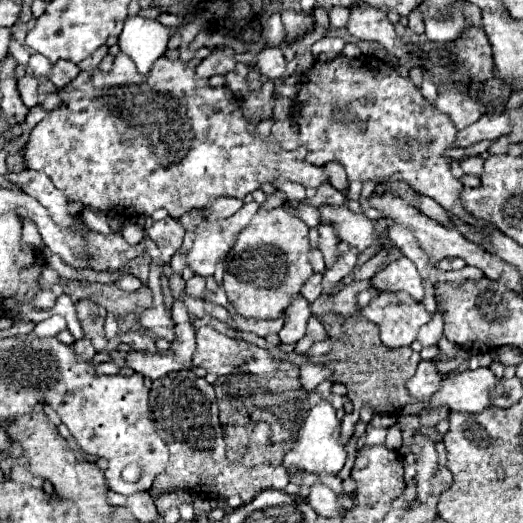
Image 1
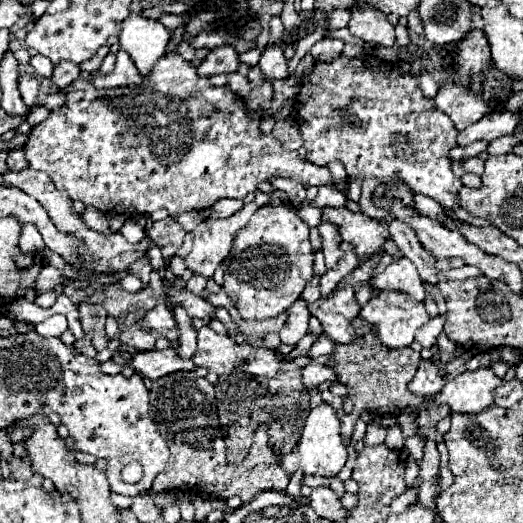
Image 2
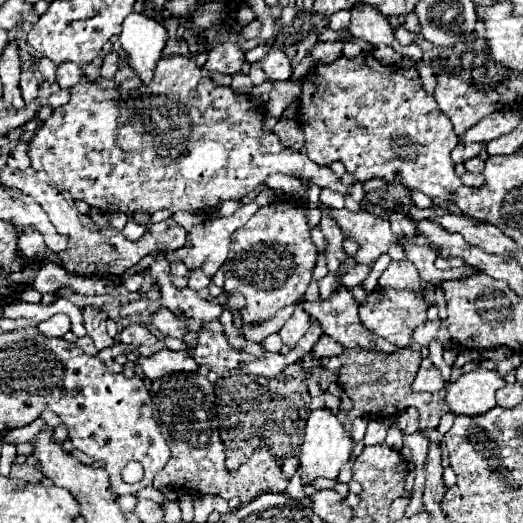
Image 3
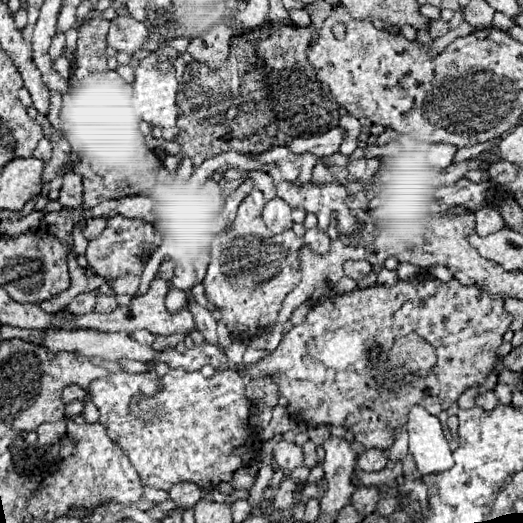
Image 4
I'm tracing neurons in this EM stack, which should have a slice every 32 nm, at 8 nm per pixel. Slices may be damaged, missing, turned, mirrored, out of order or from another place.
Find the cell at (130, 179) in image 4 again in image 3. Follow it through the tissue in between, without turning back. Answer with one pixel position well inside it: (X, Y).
(378, 384)

